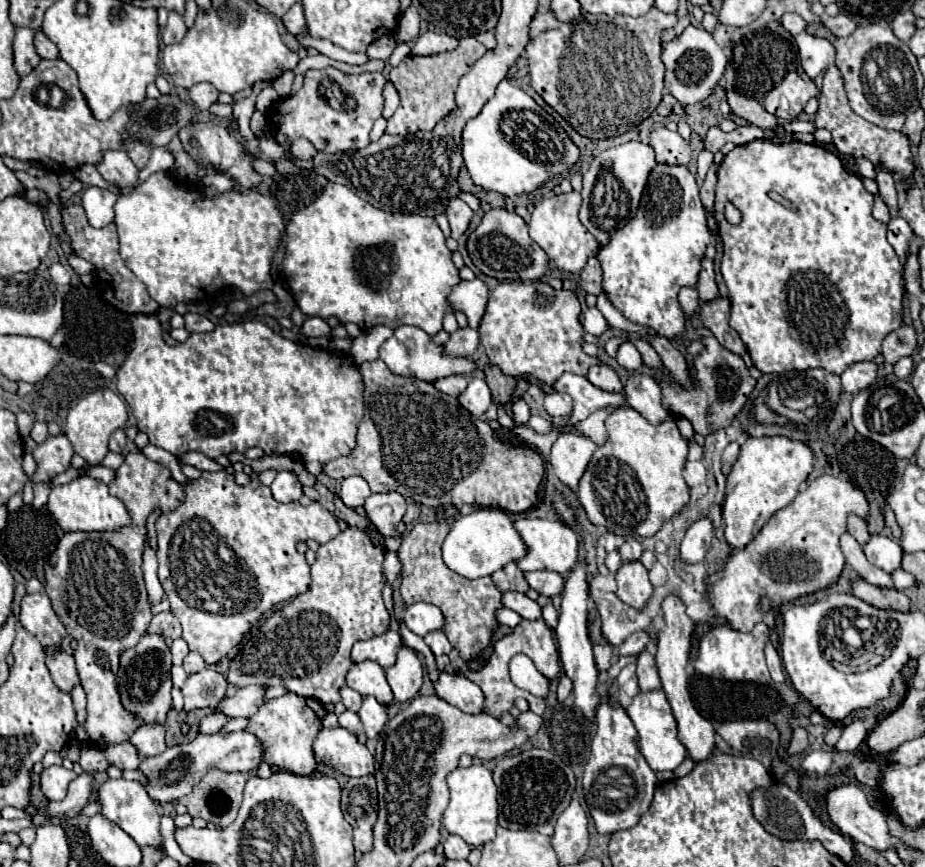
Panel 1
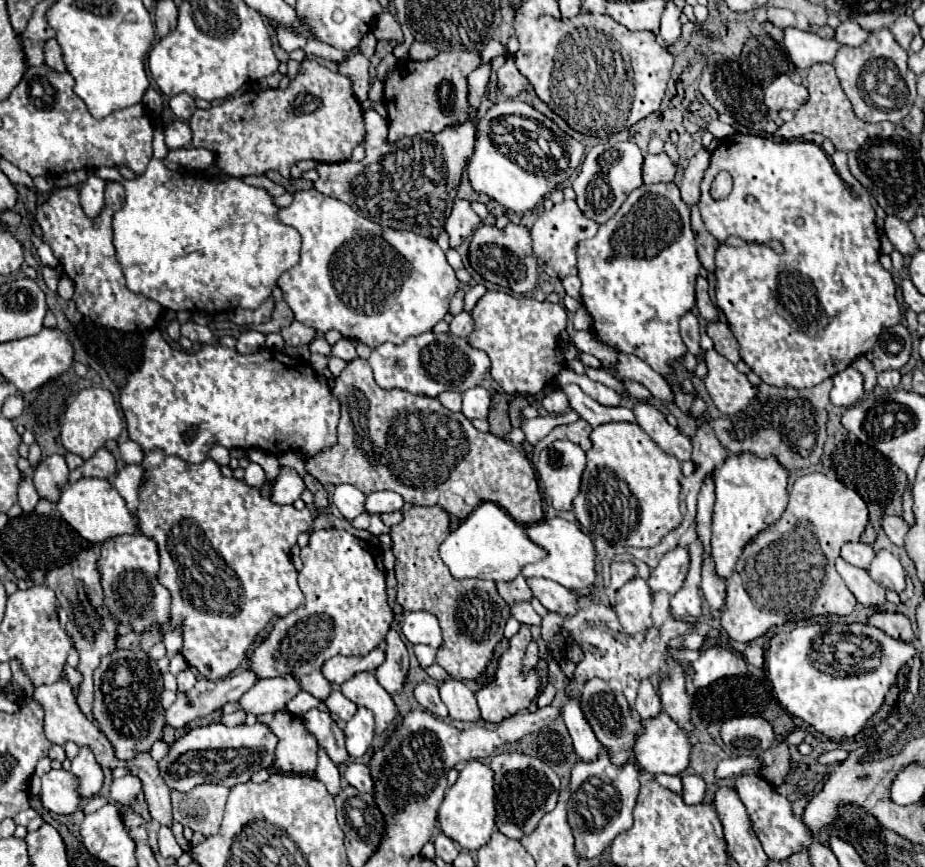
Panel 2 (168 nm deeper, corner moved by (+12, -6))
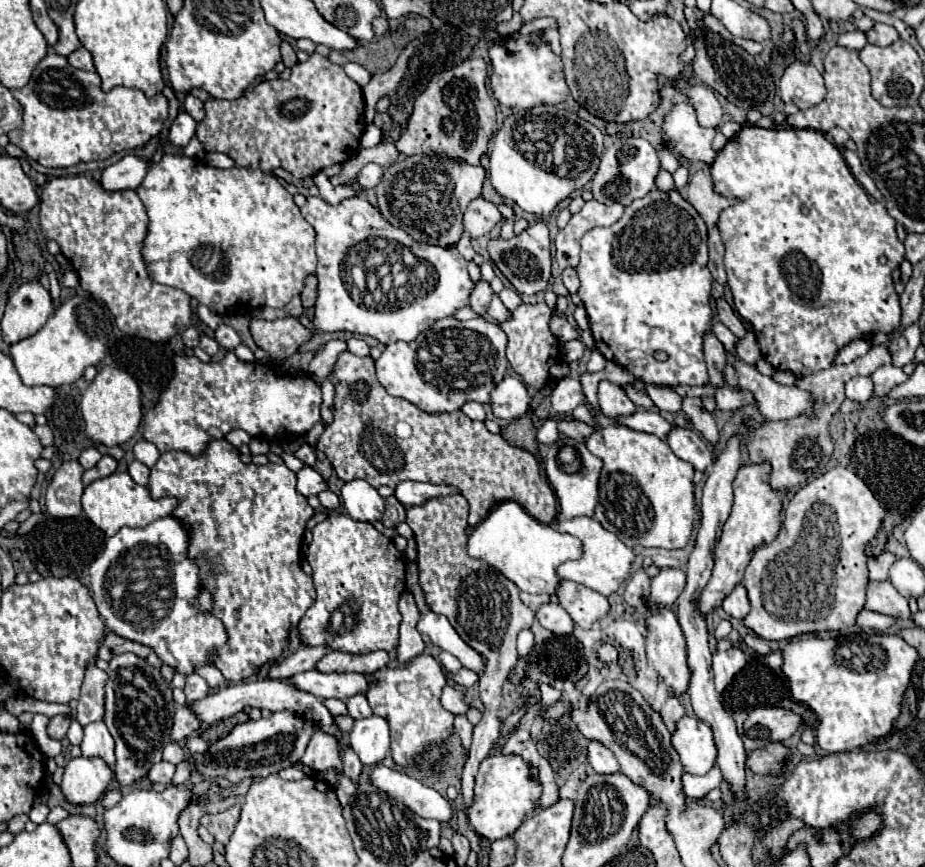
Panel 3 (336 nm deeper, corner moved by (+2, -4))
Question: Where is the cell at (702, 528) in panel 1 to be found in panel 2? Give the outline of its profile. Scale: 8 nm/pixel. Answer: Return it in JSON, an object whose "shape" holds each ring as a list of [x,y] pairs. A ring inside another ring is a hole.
{"shape":[[[677,547],[667,555],[663,555],[659,565],[651,571],[647,585],[651,587],[653,593],[665,591],[669,595],[675,595],[675,591],[683,587],[685,577],[687,577],[687,549]]]}

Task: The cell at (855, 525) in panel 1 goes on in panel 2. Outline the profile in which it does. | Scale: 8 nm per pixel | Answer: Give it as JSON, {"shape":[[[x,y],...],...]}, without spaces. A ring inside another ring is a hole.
{"shape":[[[847,543],[843,545],[843,551],[841,551],[841,557],[855,565],[855,567],[861,567],[861,569],[869,569],[873,557],[875,557],[875,551],[871,545],[865,545],[865,543]]]}

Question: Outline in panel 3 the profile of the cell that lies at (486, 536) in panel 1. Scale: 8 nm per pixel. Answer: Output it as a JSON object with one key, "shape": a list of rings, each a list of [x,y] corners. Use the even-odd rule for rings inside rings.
{"shape":[[[503,501],[497,503],[489,515],[469,533],[467,553],[469,557],[481,559],[493,569],[501,571],[521,591],[553,595],[557,583],[561,581],[555,573],[557,565],[581,557],[581,543],[573,535],[559,533],[551,525],[539,523],[515,501]]]}

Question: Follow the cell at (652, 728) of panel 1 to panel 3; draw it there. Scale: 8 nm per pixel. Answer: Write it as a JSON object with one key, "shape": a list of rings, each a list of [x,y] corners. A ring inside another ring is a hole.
{"shape":[[[685,715],[681,721],[677,721],[671,741],[685,773],[705,775],[715,765],[717,747],[713,741],[713,731],[703,721]]]}

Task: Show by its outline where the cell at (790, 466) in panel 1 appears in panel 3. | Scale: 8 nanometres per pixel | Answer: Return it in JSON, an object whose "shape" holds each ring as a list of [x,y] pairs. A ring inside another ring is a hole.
{"shape":[[[767,461],[755,465],[743,465],[733,481],[733,509],[729,519],[723,525],[723,535],[715,547],[715,569],[713,575],[699,597],[701,613],[711,613],[721,601],[731,593],[731,589],[741,583],[743,571],[753,555],[753,551],[765,543],[775,541],[781,529],[781,515],[783,515],[783,493],[769,485],[771,465]]]}

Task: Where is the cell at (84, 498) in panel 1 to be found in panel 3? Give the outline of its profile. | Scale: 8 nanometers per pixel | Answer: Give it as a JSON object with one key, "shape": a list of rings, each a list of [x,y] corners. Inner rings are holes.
{"shape":[[[113,473],[109,477],[97,479],[93,483],[89,483],[83,489],[81,495],[81,505],[83,505],[83,513],[89,521],[93,521],[107,537],[113,537],[121,527],[147,527],[149,523],[161,519],[161,517],[169,517],[171,511],[177,505],[177,499],[173,497],[165,497],[165,499],[151,499],[149,489],[137,485],[129,473]]]}

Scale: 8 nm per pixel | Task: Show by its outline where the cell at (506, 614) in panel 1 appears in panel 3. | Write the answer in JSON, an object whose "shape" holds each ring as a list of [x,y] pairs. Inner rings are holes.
{"shape":[[[523,629],[519,633],[519,637],[517,637],[517,651],[519,651],[519,655],[521,657],[527,655],[531,651],[531,647],[533,647],[533,631],[531,629]]]}

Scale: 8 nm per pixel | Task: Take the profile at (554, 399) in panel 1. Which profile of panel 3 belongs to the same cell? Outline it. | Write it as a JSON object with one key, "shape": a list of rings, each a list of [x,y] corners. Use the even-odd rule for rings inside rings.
{"shape":[[[575,377],[561,379],[551,393],[551,403],[557,413],[571,413],[575,407],[587,405],[587,399],[581,389],[581,381]]]}

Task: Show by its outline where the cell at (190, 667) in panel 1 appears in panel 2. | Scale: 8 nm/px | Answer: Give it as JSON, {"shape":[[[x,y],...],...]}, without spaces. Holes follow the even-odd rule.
{"shape":[[[181,671],[179,675],[177,675],[177,683],[179,683],[179,693],[185,693],[185,691],[189,691],[189,689],[193,689],[193,685],[195,685],[195,675],[191,673],[191,671]]]}

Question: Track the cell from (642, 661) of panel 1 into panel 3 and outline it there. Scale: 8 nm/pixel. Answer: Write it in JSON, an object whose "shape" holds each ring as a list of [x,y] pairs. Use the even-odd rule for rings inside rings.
{"shape":[[[669,697],[669,699],[667,699],[667,705],[663,705],[663,709],[661,709],[659,713],[661,713],[667,729],[669,729],[669,731],[675,731],[675,723],[685,715],[685,709],[683,709],[683,705],[679,703],[677,697]]]}

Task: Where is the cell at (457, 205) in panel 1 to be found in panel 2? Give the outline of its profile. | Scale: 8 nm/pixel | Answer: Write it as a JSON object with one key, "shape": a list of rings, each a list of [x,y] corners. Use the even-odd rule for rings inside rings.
{"shape":[[[457,199],[453,205],[453,211],[445,223],[445,231],[449,233],[451,247],[459,247],[481,223],[479,215],[471,209],[471,203],[465,199]]]}

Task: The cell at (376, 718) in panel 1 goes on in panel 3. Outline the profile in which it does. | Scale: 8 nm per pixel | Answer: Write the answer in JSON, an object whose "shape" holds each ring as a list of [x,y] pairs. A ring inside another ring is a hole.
{"shape":[[[371,715],[357,719],[351,733],[349,745],[359,755],[363,765],[377,765],[389,753],[389,725],[383,717]]]}

